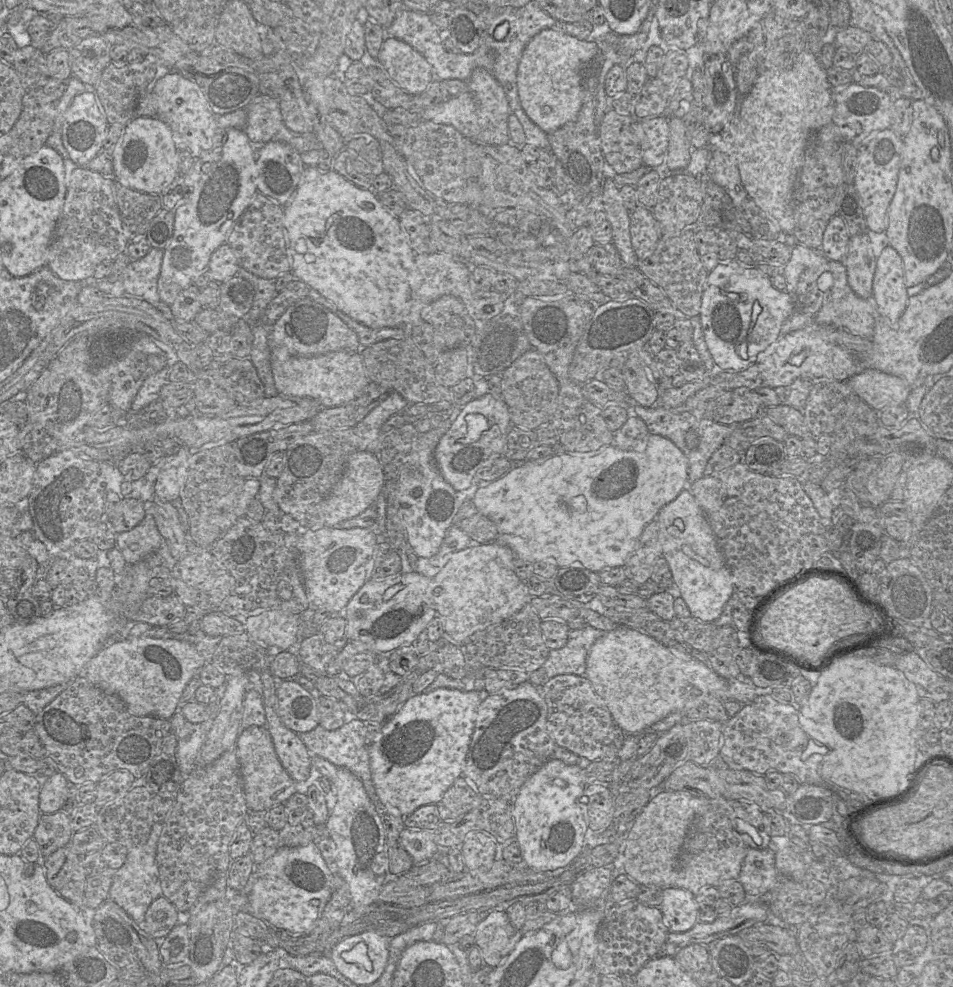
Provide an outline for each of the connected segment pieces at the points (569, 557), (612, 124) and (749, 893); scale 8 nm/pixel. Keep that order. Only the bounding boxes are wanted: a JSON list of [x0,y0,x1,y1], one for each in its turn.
[[472,434,687,573],[599,107,644,173],[738,848,779,901]]

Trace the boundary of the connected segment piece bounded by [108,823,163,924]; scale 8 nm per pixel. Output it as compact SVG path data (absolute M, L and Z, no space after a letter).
M154 823L146 843L128 850L124 864L115 870L108 899L114 901L137 923L143 922L145 912L153 900L162 896L156 863L157 842L163 823Z

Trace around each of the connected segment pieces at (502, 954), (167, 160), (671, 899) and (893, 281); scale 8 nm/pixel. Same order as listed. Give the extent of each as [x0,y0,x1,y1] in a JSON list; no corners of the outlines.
[[473,910,522,966],[111,116,178,194],[659,886,698,932],[872,246,908,323]]

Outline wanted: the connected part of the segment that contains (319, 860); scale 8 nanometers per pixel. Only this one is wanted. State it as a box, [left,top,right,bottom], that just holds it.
[248,842,331,933]

